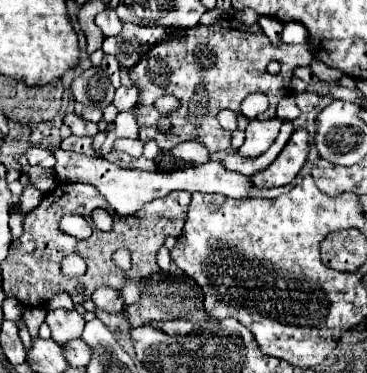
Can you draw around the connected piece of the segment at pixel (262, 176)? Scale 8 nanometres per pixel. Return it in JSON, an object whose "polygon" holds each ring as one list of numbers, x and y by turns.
{"polygon":[[296,129,286,143,286,147,280,151,280,155,274,159,272,165,268,165,264,171,256,173,250,177,254,181,254,187,264,189,264,187,282,187,288,185,302,169,308,157,308,131,306,129]]}

